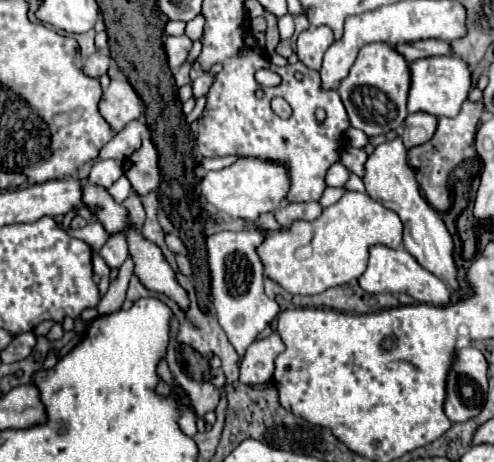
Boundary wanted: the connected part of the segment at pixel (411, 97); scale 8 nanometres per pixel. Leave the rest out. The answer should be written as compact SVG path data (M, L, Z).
M430 56L412 62L412 88L408 94L408 112L428 112L432 116L456 116L472 86L470 68L460 56Z

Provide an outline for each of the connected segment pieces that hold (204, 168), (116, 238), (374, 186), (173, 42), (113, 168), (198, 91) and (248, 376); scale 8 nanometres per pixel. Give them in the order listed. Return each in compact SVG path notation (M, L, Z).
M236 156L202 158L195 170L196 178L202 178L206 172L220 170L224 168L224 166L230 166L232 162L236 162Z
M114 234L110 236L110 240L104 244L104 248L98 254L106 260L110 268L118 268L128 256L128 242L122 234Z
M398 138L380 144L374 154L368 156L366 162L366 174L364 174L364 184L368 196L384 204L386 208L394 210L402 224L404 224L404 248L416 258L416 262L426 268L428 272L436 274L438 278L446 280L454 292L460 290L458 284L458 268L454 262L454 242L452 236L442 220L442 214L436 212L420 194L418 182L414 178L412 168L406 164L406 148Z
M182 34L182 36L166 36L164 48L166 48L170 70L176 70L180 64L186 62L188 52L192 48L192 40L186 34Z
M96 160L94 166L90 168L88 180L96 186L110 188L122 174L124 174L122 162L118 162L118 160Z
M214 64L210 70L202 72L202 74L192 82L192 86L194 86L194 98L200 98L202 94L206 94L206 92L210 90L210 86L212 86L216 74L220 74L220 70L222 70L222 64Z
M272 332L268 338L254 342L242 360L240 366L240 382L244 384L256 384L256 382L270 382L274 374L274 360L276 356L284 352L282 338Z

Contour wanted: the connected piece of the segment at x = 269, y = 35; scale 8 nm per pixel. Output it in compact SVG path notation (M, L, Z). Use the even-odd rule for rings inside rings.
M265 10L264 17L267 21L266 34L266 51L271 53L275 50L278 42L280 41L280 35L277 27L278 19L270 12Z

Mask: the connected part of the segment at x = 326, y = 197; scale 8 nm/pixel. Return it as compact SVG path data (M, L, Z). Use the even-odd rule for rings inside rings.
M326 188L324 194L322 194L322 198L320 198L320 204L324 204L324 206L336 204L342 198L344 192L346 192L346 188Z

